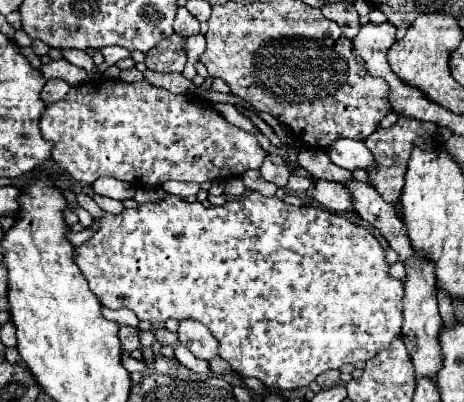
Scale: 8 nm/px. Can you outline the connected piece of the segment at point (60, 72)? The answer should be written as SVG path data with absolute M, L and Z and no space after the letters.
M63 58L57 60L57 62L43 64L43 66L39 68L39 72L43 74L45 80L61 78L61 80L65 80L65 82L71 84L71 86L75 86L75 84L85 84L85 82L89 80L89 76L87 76L85 70L81 70L81 68L73 66L73 64L69 64L69 62L63 60Z

